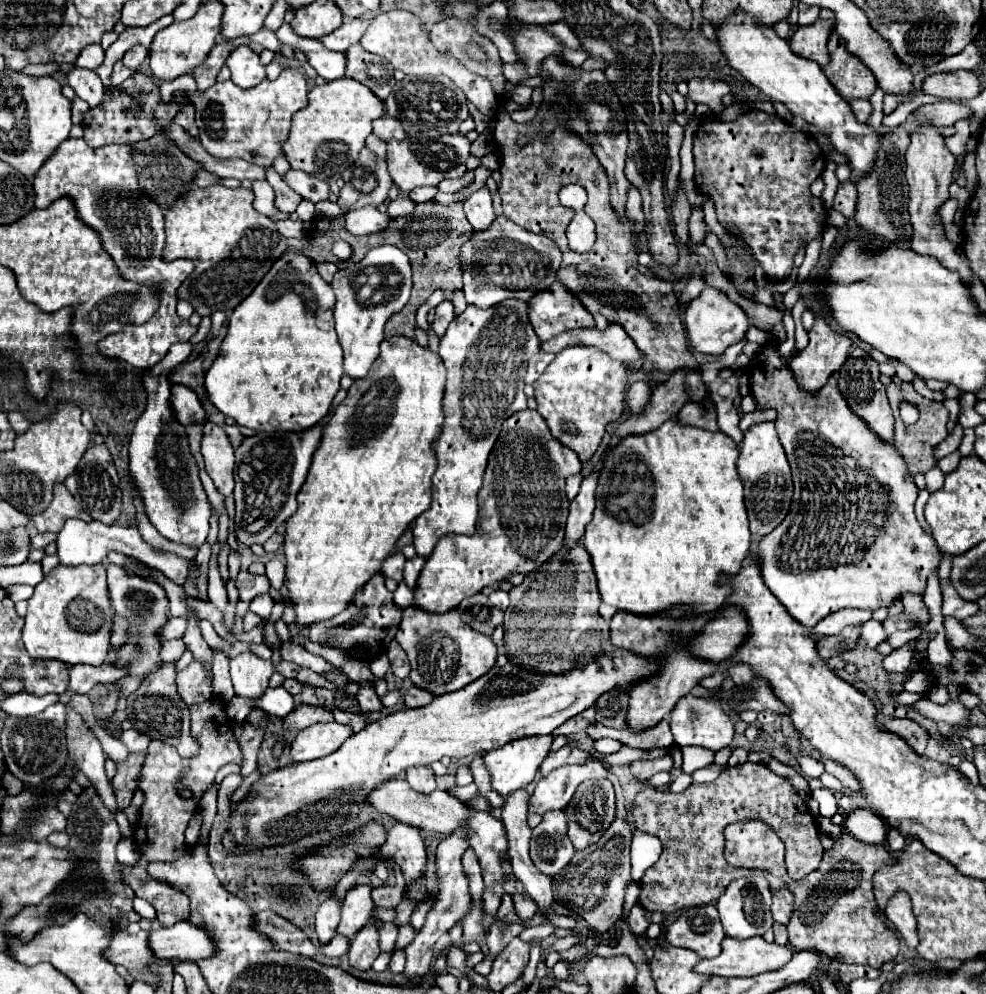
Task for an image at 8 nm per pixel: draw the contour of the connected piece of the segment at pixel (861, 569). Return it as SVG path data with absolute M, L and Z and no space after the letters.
M779 342L761 346L755 354L749 370L751 396L757 408L773 408L777 411L775 427L785 448L795 494L791 510L785 520L757 544L761 556L761 574L769 590L785 604L787 612L805 626L815 626L825 616L843 608L879 610L889 608L905 594L925 594L927 578L939 572L941 554L929 532L921 528L915 518L915 500L919 488L913 482L905 466L905 458L897 454L893 442L881 442L863 418L857 418L841 390L837 390L837 376L829 376L829 382L813 396L797 386L789 362L799 350L789 356L779 352Z

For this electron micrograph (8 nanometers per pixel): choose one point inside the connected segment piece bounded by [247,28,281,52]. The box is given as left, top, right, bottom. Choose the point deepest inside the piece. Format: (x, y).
(267, 39)

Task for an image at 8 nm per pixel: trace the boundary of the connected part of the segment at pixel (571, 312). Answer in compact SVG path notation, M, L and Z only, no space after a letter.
M553 282L553 286L537 292L529 300L529 320L541 342L567 330L595 326L593 316L559 282Z

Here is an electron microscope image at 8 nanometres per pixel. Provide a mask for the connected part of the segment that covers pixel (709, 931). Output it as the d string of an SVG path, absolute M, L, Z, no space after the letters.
M715 904L683 910L681 916L667 928L665 938L673 946L695 950L701 958L719 956L725 932L721 930Z

